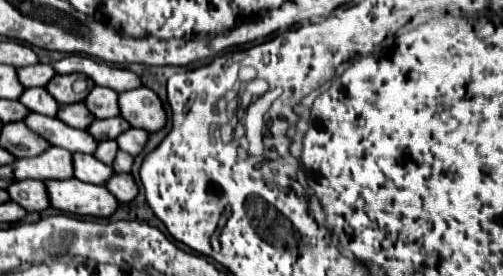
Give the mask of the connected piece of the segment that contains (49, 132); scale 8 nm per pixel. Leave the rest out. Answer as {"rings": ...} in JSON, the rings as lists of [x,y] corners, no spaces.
{"rings":[[[32,112],[24,124],[34,130],[36,134],[40,134],[44,140],[48,140],[52,146],[60,146],[66,148],[68,152],[84,152],[84,154],[94,154],[98,142],[86,132],[86,130],[78,130],[78,128],[70,128],[68,124],[64,124],[58,118],[50,118],[50,116],[42,116]]]}

